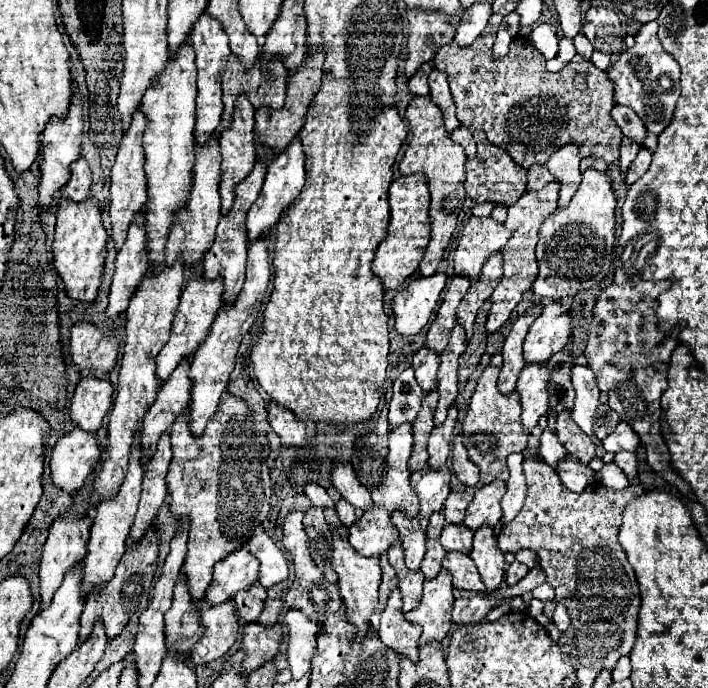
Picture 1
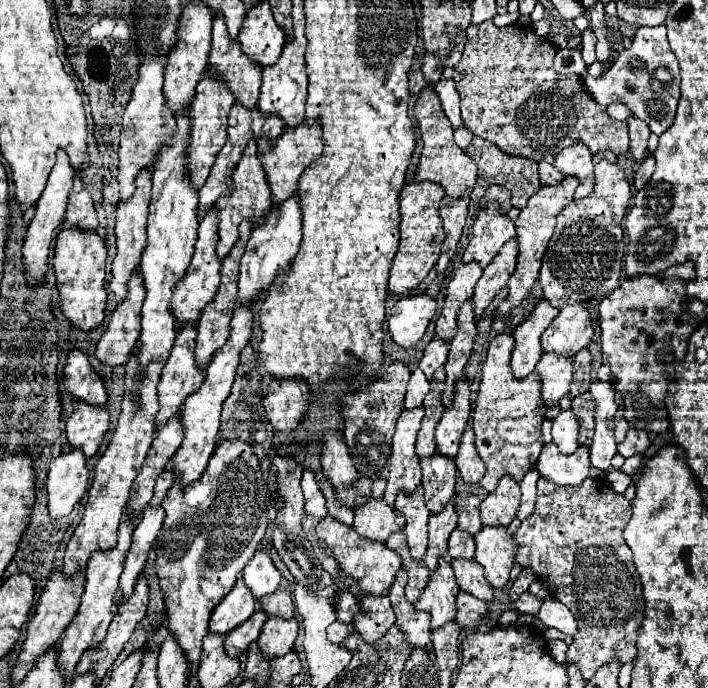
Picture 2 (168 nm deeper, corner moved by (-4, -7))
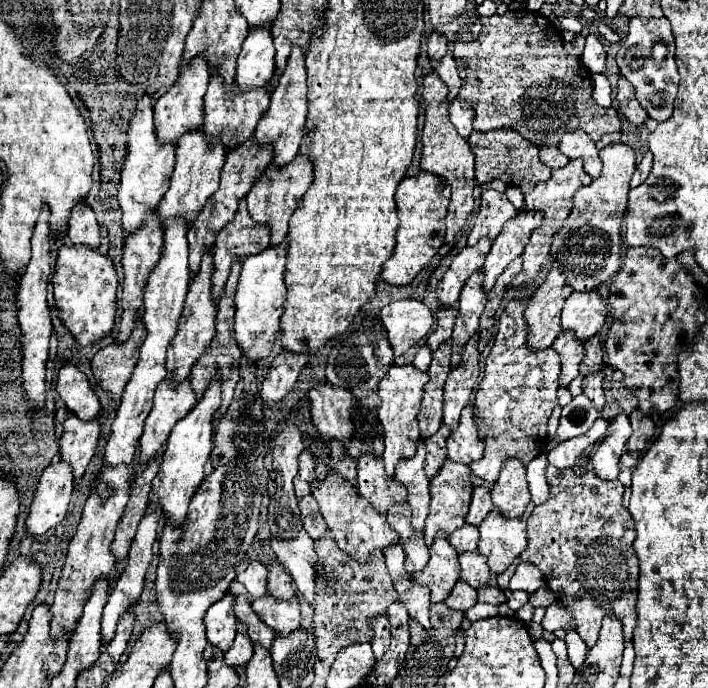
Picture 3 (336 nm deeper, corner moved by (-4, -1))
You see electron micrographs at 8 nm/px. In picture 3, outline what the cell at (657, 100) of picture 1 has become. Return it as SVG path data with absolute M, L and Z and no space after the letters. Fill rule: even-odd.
M631 18L629 34L625 36L625 42L621 44L615 60L621 70L621 76L633 84L635 98L647 110L647 114L657 122L669 120L673 114L673 100L677 94L679 72L675 64L675 40L673 40L671 24L667 22L667 18ZM657 44L663 44L667 48L665 58L655 60L651 56Z

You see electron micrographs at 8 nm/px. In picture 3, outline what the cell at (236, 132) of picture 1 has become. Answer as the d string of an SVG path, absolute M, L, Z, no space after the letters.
M241 198L239 210L225 228L219 230L215 244L213 244L213 260L215 260L215 272L213 272L213 298L219 300L223 286L227 282L231 262L233 258L245 258L247 254L257 254L257 250L263 250L271 240L269 228L263 224L257 224L251 214L247 212L247 204Z

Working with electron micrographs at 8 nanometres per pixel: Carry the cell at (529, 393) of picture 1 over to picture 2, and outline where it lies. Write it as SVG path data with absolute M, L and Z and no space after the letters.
M545 352L537 364L537 372L543 378L541 380L543 400L549 408L569 392L569 384L573 376L573 358L559 356L555 352Z

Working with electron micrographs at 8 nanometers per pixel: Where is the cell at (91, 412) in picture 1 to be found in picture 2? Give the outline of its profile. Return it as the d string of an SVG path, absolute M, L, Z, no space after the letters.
M77 402L75 412L67 420L65 432L71 448L79 448L87 458L91 458L99 450L107 426L109 426L107 408L95 408L85 402Z

